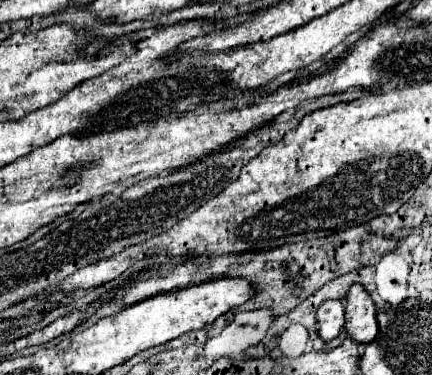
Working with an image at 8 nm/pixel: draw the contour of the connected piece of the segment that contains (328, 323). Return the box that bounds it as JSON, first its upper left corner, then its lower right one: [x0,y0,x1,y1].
[317,301,343,341]

